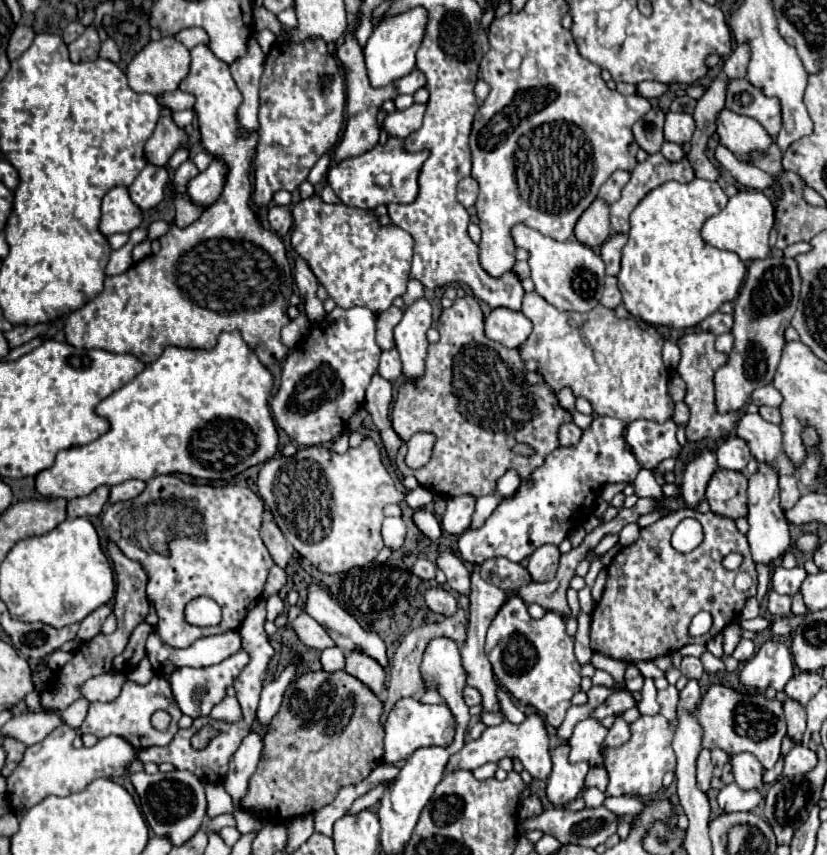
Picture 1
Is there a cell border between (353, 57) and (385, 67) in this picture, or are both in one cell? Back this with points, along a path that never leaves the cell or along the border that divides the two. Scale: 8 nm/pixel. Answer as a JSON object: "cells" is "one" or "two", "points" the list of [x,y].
{"cells":"two","points":[[364,47],[368,79],[374,87],[386,86],[393,82],[393,80],[403,78],[403,76],[407,76],[407,74],[416,69]]}

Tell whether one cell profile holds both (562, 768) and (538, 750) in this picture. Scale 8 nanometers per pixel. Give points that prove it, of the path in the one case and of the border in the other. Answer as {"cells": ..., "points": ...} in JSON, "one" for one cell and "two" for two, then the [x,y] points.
{"cells":"two","points":[[544,783],[549,779],[549,776],[551,776],[551,772],[553,769],[553,763],[550,757],[550,749]]}

